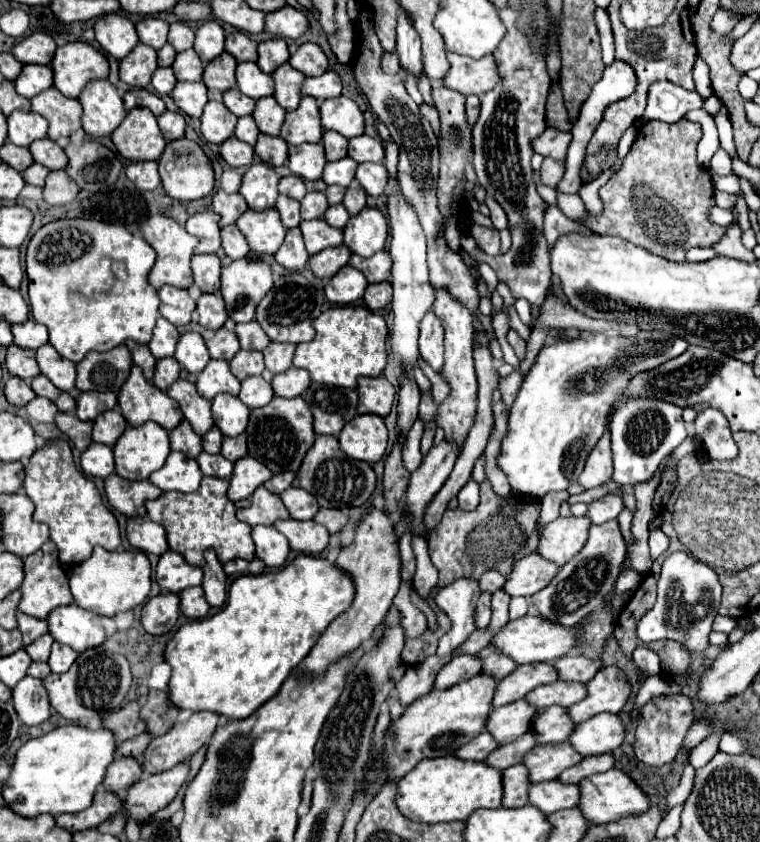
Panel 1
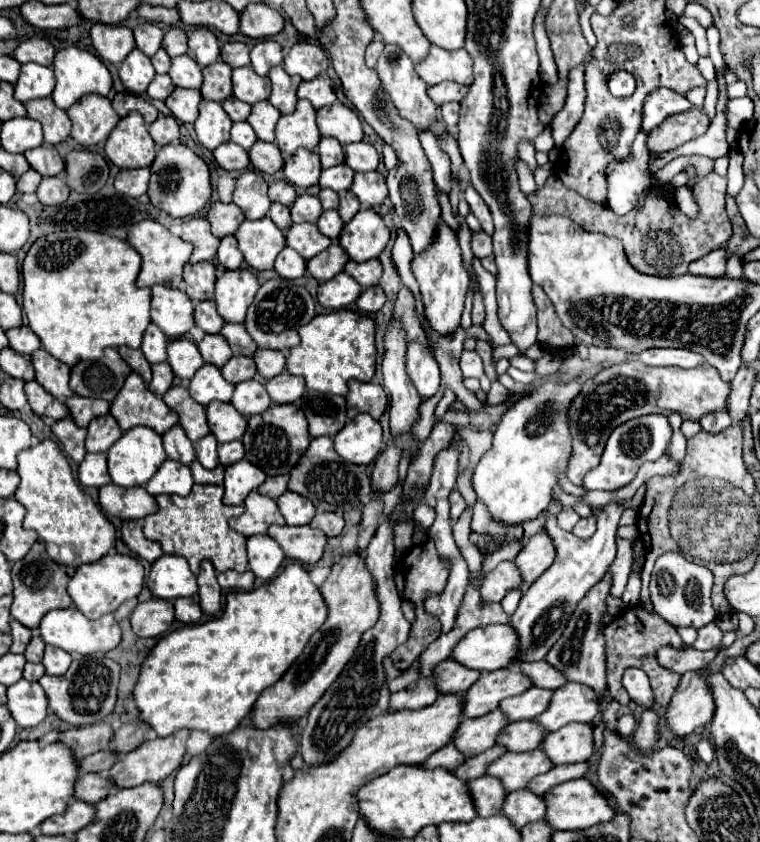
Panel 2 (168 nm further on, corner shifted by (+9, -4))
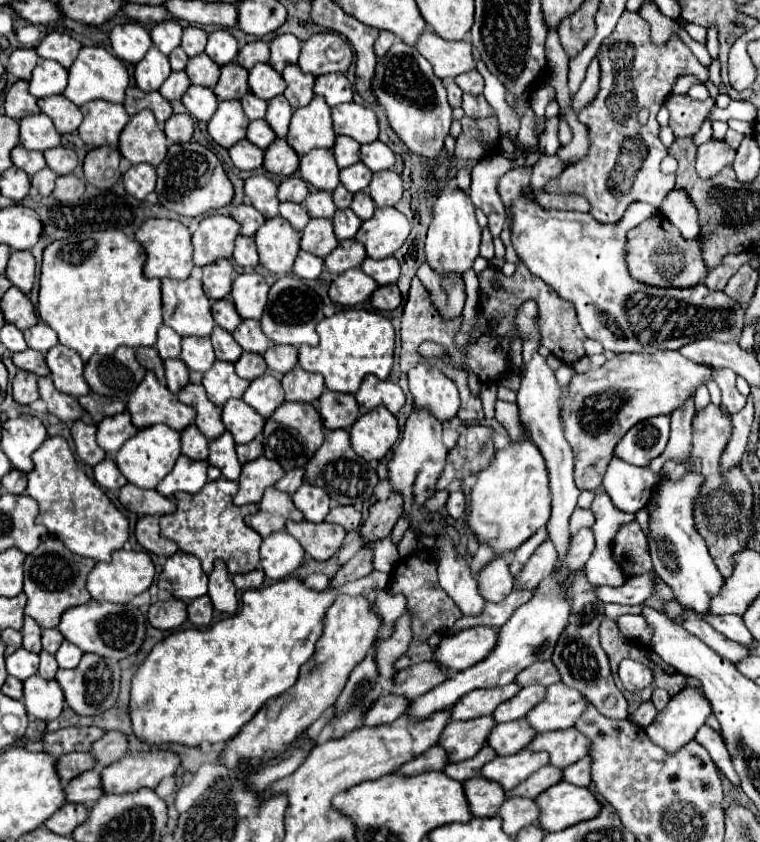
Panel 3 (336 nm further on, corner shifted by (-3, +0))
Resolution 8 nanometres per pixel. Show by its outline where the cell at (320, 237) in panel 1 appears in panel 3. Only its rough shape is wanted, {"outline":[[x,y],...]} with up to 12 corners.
{"outline":[[310,219],[304,251],[326,257],[338,245],[330,219]]}

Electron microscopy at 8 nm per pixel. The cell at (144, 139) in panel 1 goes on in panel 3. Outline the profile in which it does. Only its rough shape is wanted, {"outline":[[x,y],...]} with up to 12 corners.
{"outline":[[136,113],[120,133],[132,165],[158,167],[168,139],[152,113]]}

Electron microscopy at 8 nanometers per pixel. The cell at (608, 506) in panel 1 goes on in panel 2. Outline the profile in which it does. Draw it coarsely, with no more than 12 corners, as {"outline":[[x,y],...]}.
{"outline":[[596,515],[582,517],[572,531],[580,539],[592,537]]}

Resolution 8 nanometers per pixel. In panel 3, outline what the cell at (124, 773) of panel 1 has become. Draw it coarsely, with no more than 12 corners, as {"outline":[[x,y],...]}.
{"outline":[[98,769],[66,787],[68,803],[94,805],[102,797]]}

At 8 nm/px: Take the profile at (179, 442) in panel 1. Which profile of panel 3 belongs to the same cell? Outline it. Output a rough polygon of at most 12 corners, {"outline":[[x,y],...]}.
{"outline":[[196,425],[182,431],[182,455],[208,457],[208,439]]}

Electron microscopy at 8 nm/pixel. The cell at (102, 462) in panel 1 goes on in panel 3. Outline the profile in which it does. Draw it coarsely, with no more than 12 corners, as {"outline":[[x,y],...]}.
{"outline":[[108,457],[94,467],[94,479],[104,489],[128,483]]}

